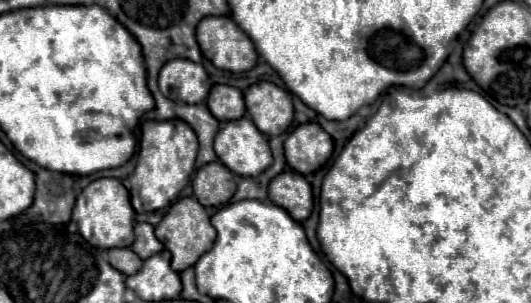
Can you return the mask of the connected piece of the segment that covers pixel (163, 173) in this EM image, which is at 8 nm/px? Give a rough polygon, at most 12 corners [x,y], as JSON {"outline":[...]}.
{"outline":[[178,118],[140,126],[125,182],[137,213],[176,202],[198,152]]}

